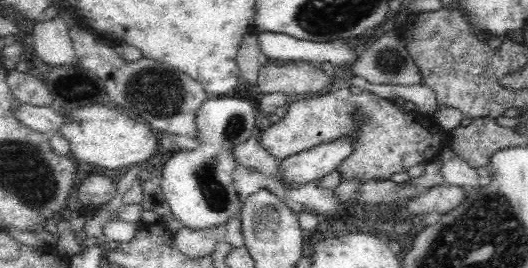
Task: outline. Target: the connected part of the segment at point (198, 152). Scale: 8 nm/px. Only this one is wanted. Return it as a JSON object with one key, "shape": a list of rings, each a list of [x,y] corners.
{"shape":[[[209,96],[195,111],[196,137],[193,139],[198,144],[197,149],[179,149],[163,165],[160,178],[172,215],[184,226],[195,231],[225,226],[227,219],[240,214],[244,202],[239,200],[235,189],[235,171],[239,164],[233,151],[258,134],[259,115],[256,112],[251,101],[227,96]]]}

